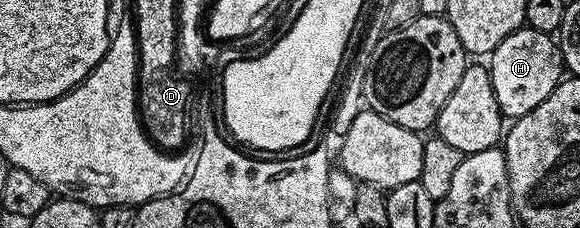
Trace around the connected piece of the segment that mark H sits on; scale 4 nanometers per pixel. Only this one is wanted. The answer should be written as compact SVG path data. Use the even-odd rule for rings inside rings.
M525 25L508 33L508 37L496 45L494 52L488 56L488 66L496 101L503 116L510 121L532 113L532 109L551 95L564 78L562 55L558 52L555 36Z

